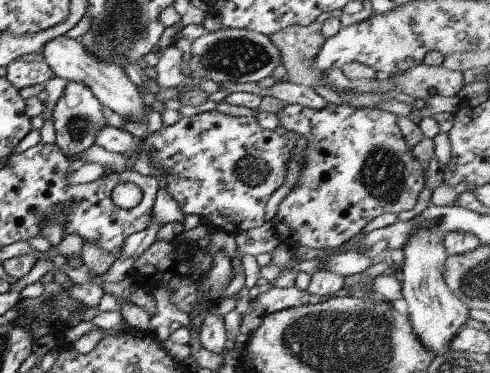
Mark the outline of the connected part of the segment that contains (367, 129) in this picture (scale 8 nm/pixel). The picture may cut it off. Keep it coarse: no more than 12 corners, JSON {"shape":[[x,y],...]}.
{"shape":[[285,104],[306,139],[269,221],[332,250],[411,210],[424,171],[396,116]]}

